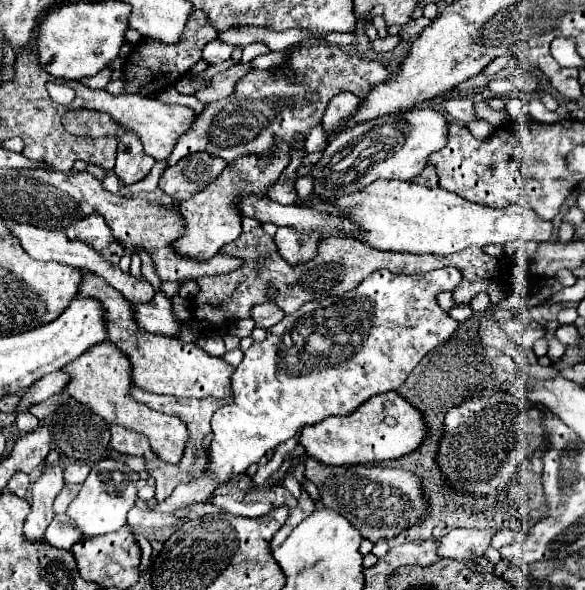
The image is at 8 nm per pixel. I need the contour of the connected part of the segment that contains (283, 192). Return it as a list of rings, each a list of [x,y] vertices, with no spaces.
[[[291,148],[291,164],[283,170],[279,180],[269,188],[269,198],[281,204],[295,204],[297,192],[295,192],[295,172],[301,166],[301,158],[305,152]]]

